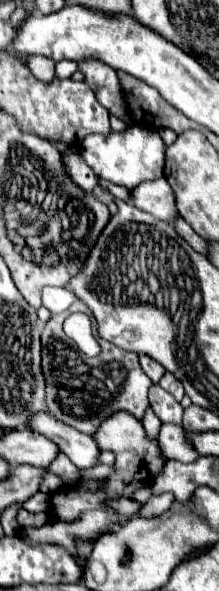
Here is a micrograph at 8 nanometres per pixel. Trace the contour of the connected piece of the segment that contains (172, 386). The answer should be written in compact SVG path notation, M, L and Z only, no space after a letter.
M164 373L164 377L160 379L160 385L162 385L162 389L166 389L168 393L172 393L178 401L184 397L184 387L182 387L182 381L180 379L176 379L172 373Z

